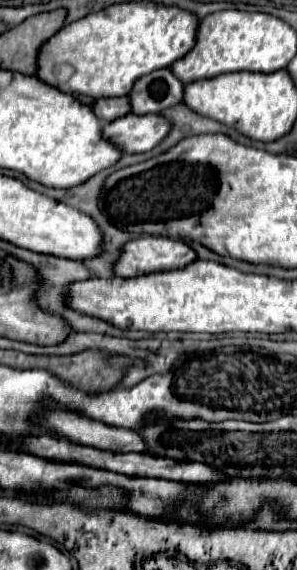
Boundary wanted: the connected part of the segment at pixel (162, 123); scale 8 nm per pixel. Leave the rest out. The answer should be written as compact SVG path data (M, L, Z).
M125 115L105 123L101 135L115 143L123 153L151 151L167 133L171 125L161 115Z

